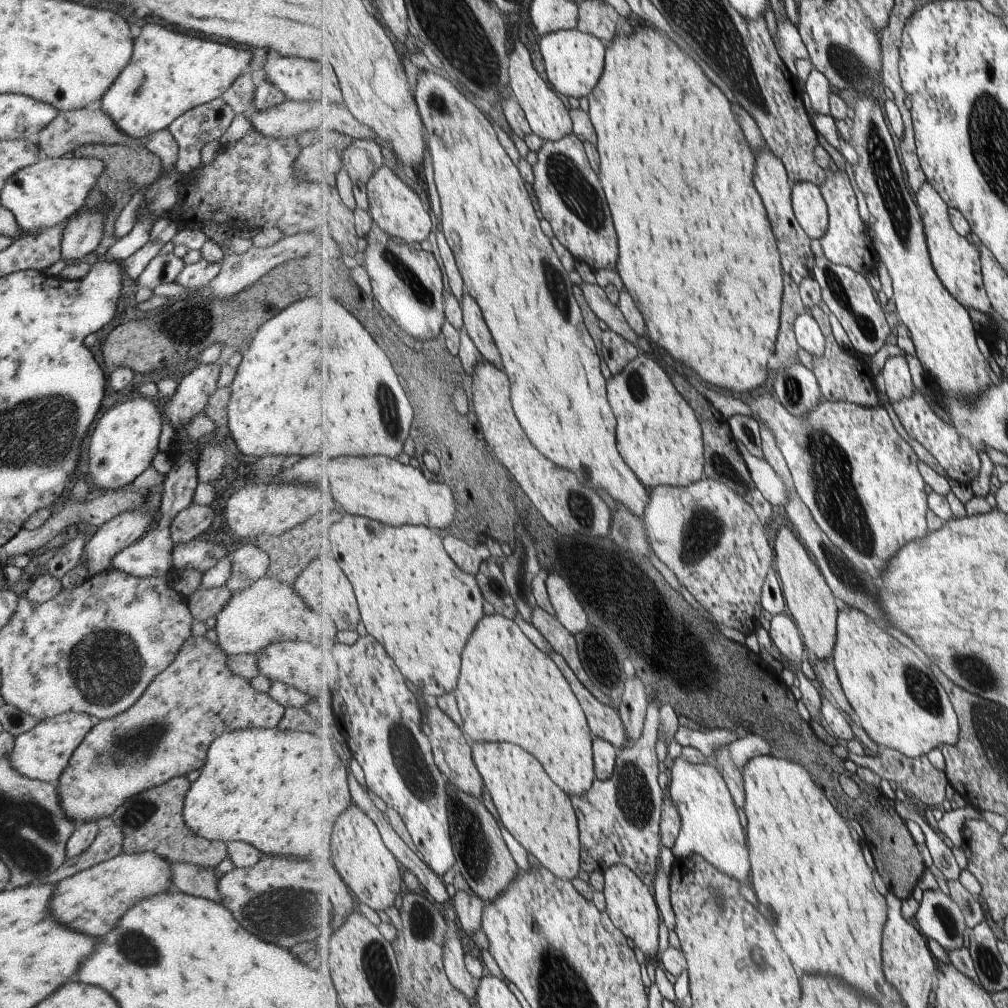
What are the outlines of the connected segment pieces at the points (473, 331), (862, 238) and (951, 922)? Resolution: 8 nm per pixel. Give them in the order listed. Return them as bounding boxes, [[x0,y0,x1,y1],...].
[[460,291,504,369],[819,168,879,274],[912,889,969,950]]

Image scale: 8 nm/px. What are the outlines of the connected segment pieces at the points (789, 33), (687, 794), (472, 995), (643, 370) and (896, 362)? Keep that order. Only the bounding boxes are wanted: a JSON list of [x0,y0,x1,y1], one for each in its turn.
[[777,17,810,75],[667,757,751,884],[443,931,478,1002],[608,352,706,490],[881,354,915,403]]

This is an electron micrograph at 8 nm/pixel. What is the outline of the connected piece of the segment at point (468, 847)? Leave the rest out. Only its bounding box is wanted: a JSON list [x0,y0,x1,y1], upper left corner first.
[447,781,520,904]

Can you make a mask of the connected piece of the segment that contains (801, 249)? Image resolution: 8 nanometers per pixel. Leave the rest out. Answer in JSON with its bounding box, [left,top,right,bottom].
[755,147,816,286]

